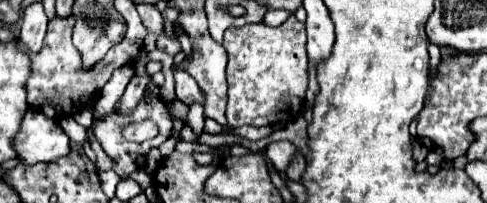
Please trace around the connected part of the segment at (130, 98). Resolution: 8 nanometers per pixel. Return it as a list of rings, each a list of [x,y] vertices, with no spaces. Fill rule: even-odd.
[[[133,76],[131,78],[125,94],[121,96],[121,100],[117,104],[119,114],[131,114],[131,110],[135,110],[135,106],[139,104],[139,100],[145,94],[145,84],[147,84],[147,78],[143,78],[143,76]]]

